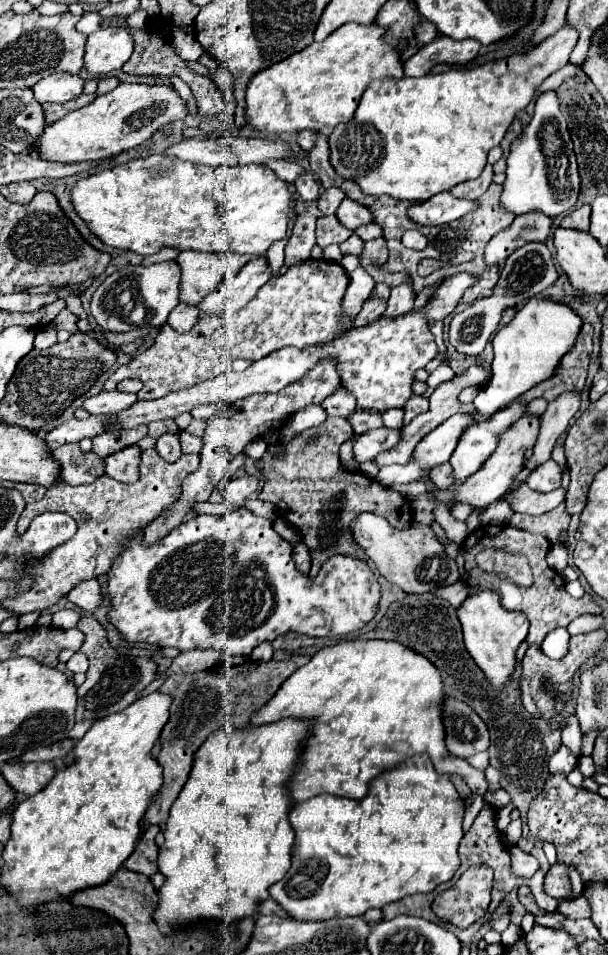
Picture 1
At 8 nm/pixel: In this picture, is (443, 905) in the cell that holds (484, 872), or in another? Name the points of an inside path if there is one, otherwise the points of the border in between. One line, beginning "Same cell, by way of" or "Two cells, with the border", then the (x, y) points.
Same cell, by way of (453, 906)

